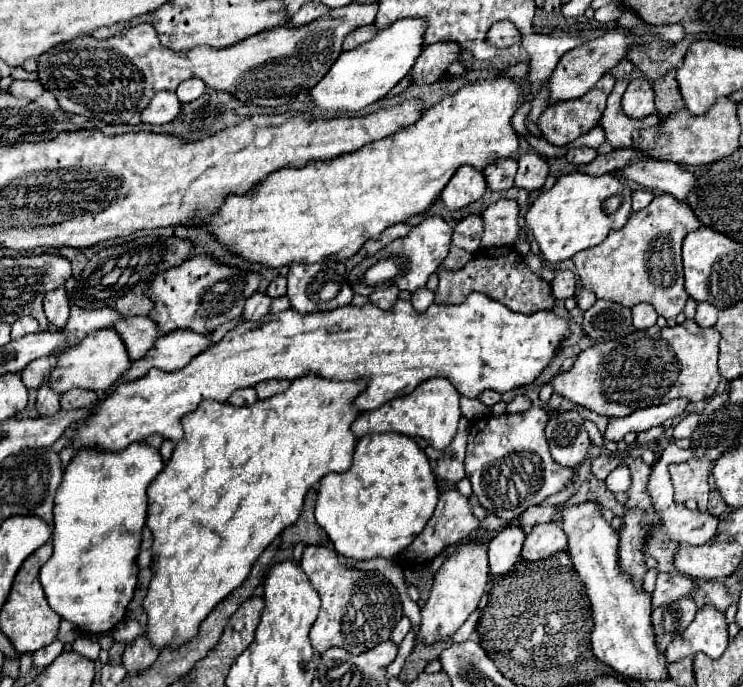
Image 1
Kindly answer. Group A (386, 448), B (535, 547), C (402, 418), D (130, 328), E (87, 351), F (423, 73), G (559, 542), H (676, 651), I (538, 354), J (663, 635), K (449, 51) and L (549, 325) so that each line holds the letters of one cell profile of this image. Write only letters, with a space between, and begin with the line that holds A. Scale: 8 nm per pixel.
A
B G
C
D
E
F K
H
I L
J

